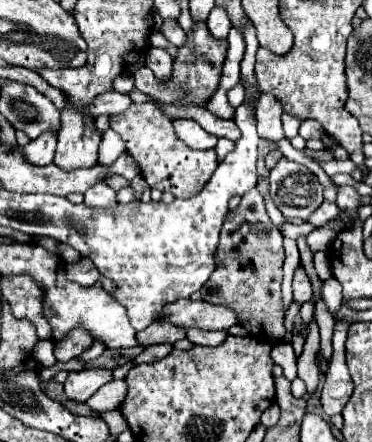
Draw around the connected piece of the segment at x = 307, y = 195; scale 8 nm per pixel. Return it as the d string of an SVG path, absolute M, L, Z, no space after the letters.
M280 159L274 169L270 169L270 193L276 207L286 219L308 219L322 203L322 185L316 175L298 163Z

